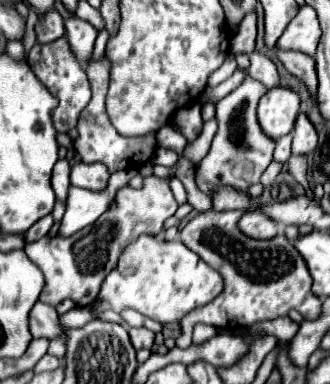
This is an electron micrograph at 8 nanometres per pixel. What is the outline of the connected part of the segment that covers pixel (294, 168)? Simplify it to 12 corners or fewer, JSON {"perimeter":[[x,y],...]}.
{"perimeter":[[291,155],[288,172],[314,198],[306,178],[307,157]]}

